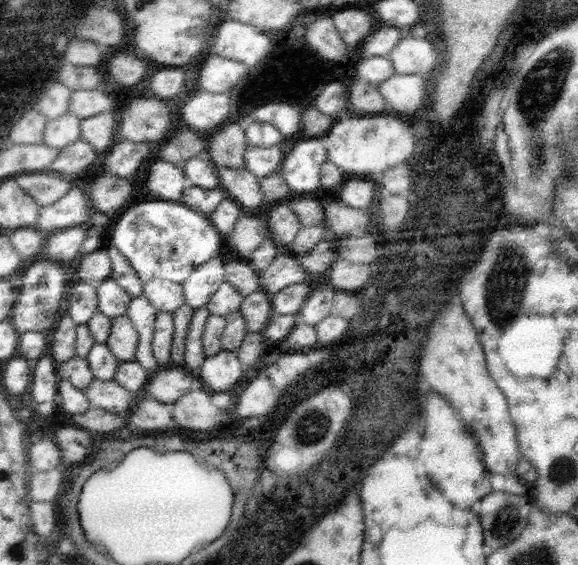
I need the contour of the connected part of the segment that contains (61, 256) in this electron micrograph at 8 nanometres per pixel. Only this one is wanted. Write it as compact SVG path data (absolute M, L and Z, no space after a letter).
M72 227L72 229L64 229L56 235L47 235L46 247L50 261L77 261L81 256L78 251L84 239L86 239L86 231L80 227Z

